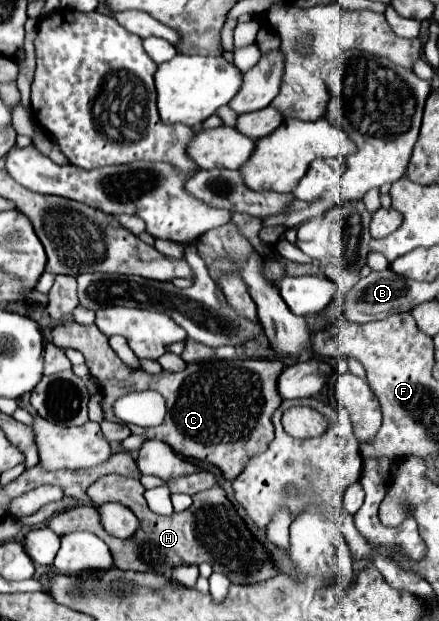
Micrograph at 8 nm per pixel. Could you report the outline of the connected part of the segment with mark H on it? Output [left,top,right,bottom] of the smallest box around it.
[49,475,279,585]

